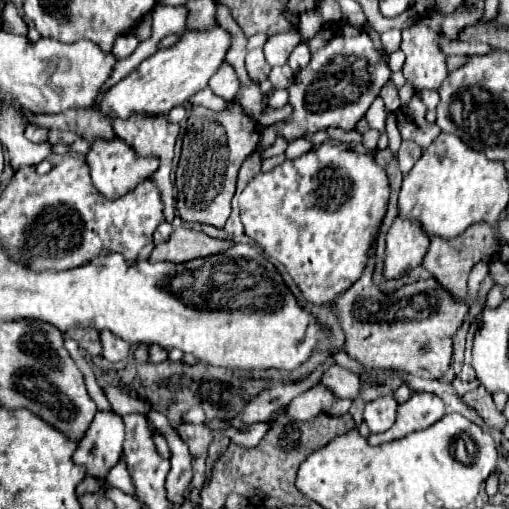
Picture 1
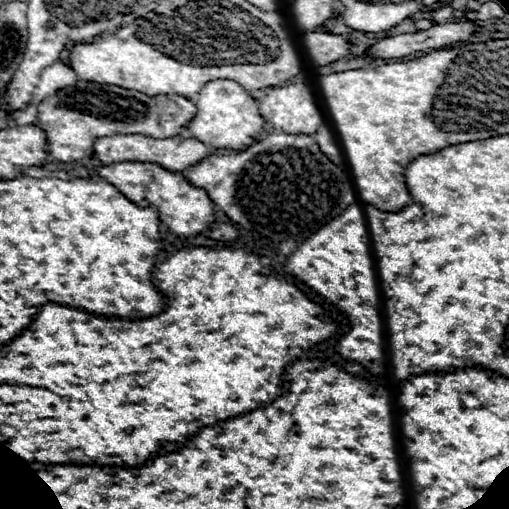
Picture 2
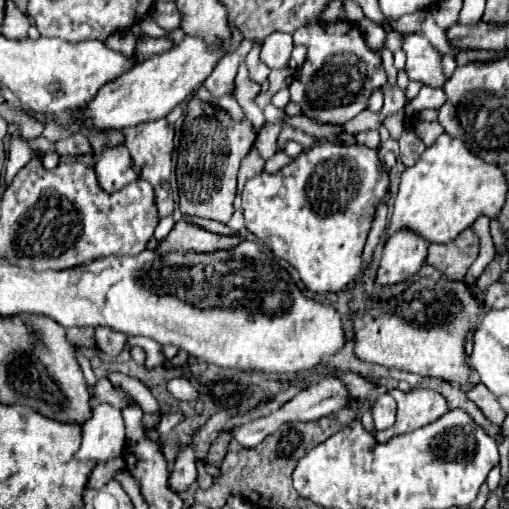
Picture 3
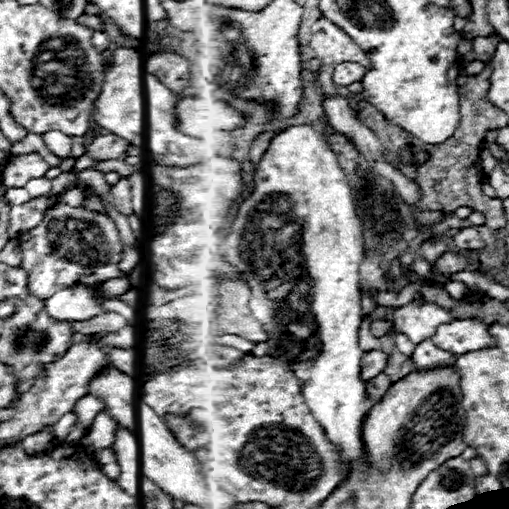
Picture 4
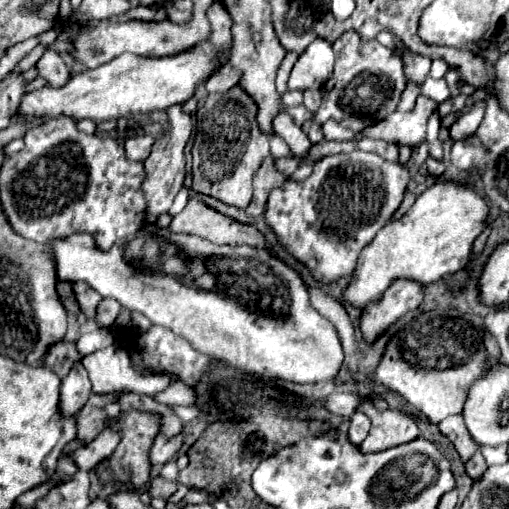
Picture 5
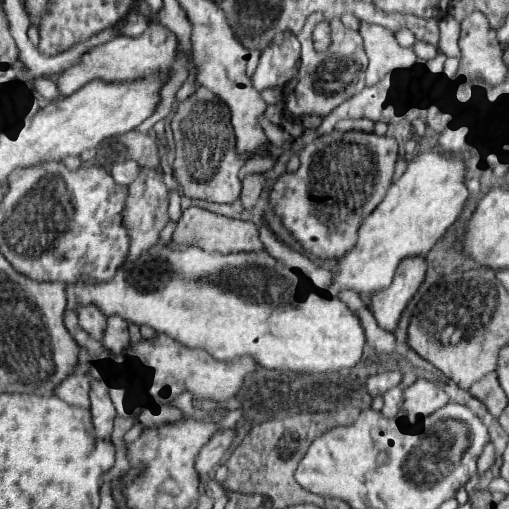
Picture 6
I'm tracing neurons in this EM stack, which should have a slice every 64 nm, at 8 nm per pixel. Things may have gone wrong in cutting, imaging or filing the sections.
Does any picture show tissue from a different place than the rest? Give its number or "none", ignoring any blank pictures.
2

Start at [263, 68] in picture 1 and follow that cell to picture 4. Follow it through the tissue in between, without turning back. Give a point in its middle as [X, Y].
[111, 322]

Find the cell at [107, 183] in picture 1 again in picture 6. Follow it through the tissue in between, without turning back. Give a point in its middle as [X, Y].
[125, 174]

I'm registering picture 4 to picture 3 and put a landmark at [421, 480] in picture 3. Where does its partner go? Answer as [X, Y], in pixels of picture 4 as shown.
[404, 17]

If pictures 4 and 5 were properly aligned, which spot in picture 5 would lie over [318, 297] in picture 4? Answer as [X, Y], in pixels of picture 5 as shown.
[178, 292]

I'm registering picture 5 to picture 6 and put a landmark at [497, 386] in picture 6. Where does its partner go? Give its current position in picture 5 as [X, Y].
[469, 428]

